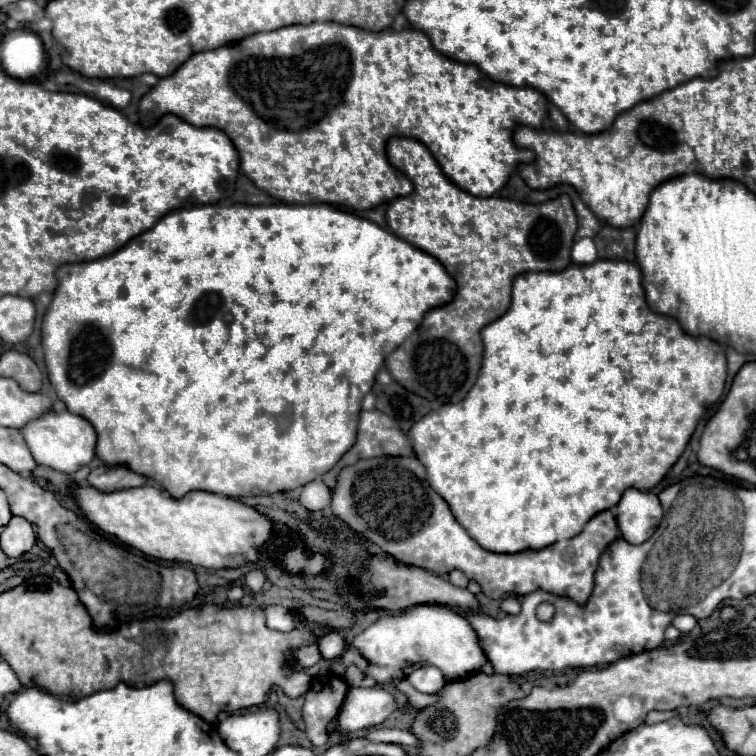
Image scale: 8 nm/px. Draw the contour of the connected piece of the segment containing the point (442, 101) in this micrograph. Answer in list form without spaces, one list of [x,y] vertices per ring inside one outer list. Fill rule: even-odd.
[[[313,22],[307,26],[295,24],[295,26],[285,26],[285,28],[279,28],[273,32],[259,32],[259,34],[247,36],[241,42],[231,44],[231,46],[221,46],[217,50],[193,54],[175,74],[161,78],[159,84],[141,98],[139,112],[143,114],[145,122],[149,122],[149,124],[153,124],[155,118],[163,118],[165,114],[175,114],[193,126],[199,126],[199,128],[211,126],[211,128],[223,130],[233,140],[235,148],[239,152],[239,158],[241,158],[241,170],[247,174],[247,178],[257,188],[265,190],[271,198],[275,198],[279,202],[285,202],[285,204],[335,204],[335,206],[349,206],[353,210],[371,210],[379,204],[387,204],[391,200],[397,200],[399,196],[409,196],[413,192],[409,188],[405,188],[405,184],[399,182],[399,170],[387,160],[387,142],[389,142],[389,138],[395,138],[395,136],[415,138],[419,142],[425,142],[425,146],[431,150],[431,154],[439,162],[443,174],[453,184],[463,188],[465,192],[479,196],[479,198],[495,196],[507,184],[511,172],[515,168],[519,168],[519,164],[523,164],[523,162],[529,164],[531,160],[535,160],[535,154],[531,150],[521,150],[513,144],[513,130],[517,126],[541,128],[543,120],[547,118],[547,98],[541,92],[535,92],[535,88],[505,86],[505,84],[489,80],[489,76],[485,76],[473,64],[461,64],[451,58],[445,58],[443,54],[439,54],[431,46],[429,38],[419,30],[369,32],[363,28],[343,26],[337,22]]]

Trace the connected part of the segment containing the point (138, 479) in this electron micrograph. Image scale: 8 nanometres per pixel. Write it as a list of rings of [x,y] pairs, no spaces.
[[[95,466],[89,476],[87,484],[97,488],[99,492],[117,492],[117,490],[131,490],[137,486],[145,486],[149,480],[145,476],[139,476],[123,466],[107,468],[107,466]]]

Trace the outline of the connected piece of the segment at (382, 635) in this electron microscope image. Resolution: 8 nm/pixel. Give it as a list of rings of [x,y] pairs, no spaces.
[[[423,604],[401,616],[379,618],[375,624],[355,636],[355,640],[345,648],[343,656],[331,662],[329,670],[335,676],[345,678],[347,668],[357,666],[365,676],[373,678],[381,686],[387,686],[393,684],[393,680],[405,678],[405,670],[409,666],[429,664],[439,668],[445,680],[451,682],[477,672],[485,660],[487,658],[479,646],[479,638],[463,616],[445,606]]]

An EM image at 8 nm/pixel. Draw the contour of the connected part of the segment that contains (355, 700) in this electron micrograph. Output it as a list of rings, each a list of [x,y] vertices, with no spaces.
[[[349,688],[337,716],[337,730],[353,734],[381,724],[395,708],[395,700],[383,688]]]

